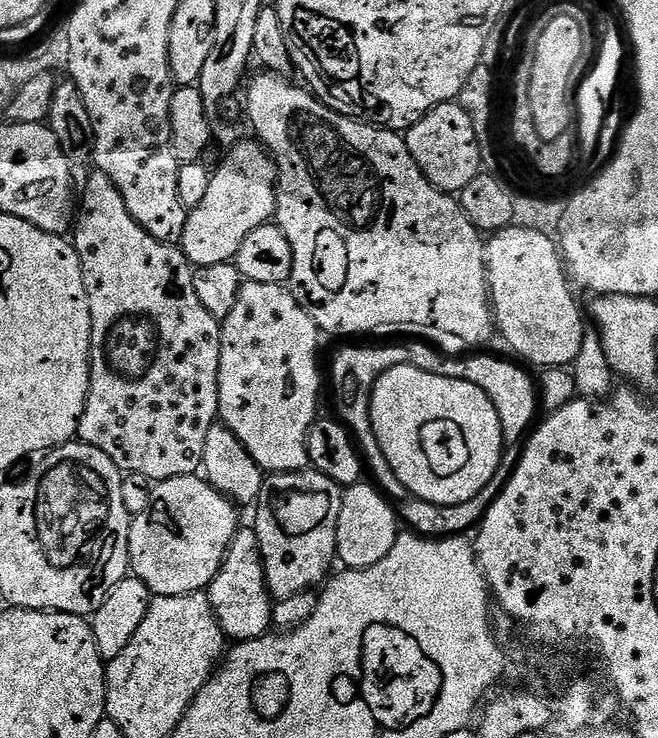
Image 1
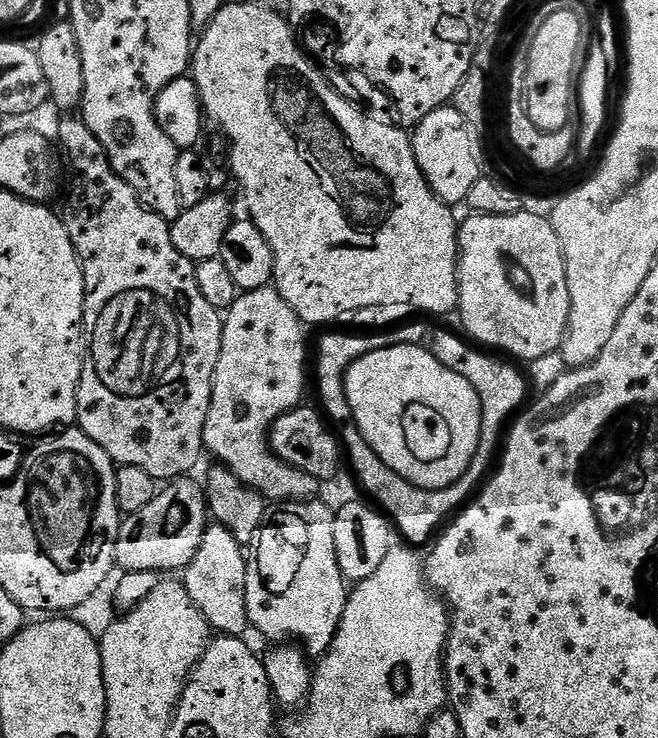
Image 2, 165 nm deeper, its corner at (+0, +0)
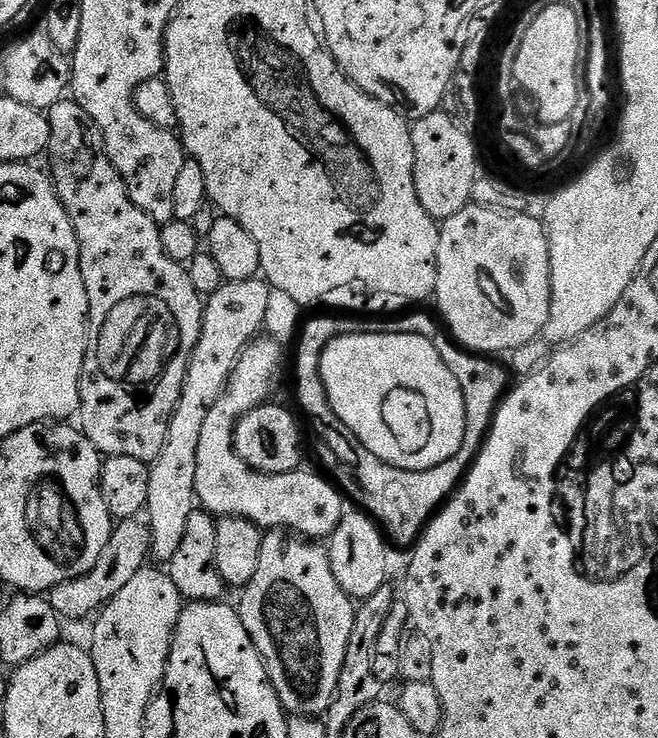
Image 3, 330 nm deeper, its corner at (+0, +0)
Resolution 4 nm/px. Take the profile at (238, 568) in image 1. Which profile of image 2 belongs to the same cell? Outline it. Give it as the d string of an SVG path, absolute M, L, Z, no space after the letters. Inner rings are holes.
M215 522L209 523L207 530L202 534L202 546L198 546L198 554L194 554L194 558L190 563L188 563L187 568L183 569L182 572L182 583L186 594L190 594L190 602L194 602L194 606L198 606L198 610L202 610L202 618L206 618L209 629L213 633L222 636L238 636L243 637L245 635L244 631L249 631L250 625L248 622L248 611L246 610L246 578L248 577L248 566L250 563L249 557L244 557L244 552L246 552L245 545L238 542L238 538L234 538L234 534L230 534L230 530L226 530L226 526L217 524Z

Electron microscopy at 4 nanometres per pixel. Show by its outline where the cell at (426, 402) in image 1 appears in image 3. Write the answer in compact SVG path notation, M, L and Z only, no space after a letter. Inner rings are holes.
M373 330L339 336L334 338L330 342L330 346L326 346L326 350L320 355L320 373L322 382L326 386L326 398L330 398L330 406L334 410L334 414L338 414L338 418L344 423L346 430L350 430L350 434L354 434L354 438L358 438L358 442L362 442L362 446L366 446L366 450L370 450L370 454L382 458L382 462L386 462L390 466L398 466L407 472L429 472L431 468L442 466L442 462L450 462L458 454L458 450L462 450L462 442L466 438L466 405L463 402L462 386L458 382L458 378L454 378L454 374L450 374L450 366L446 366L446 362L442 362L438 350L424 334L415 336L412 332Z

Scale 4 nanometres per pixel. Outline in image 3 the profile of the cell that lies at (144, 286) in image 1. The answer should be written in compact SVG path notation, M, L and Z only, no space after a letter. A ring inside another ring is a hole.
M71 98L59 100L54 106L46 110L50 126L50 140L46 151L48 158L47 171L52 178L52 184L56 187L58 198L64 209L68 211L70 222L74 226L74 234L80 243L80 265L82 266L82 282L86 286L86 298L88 299L88 349L82 366L82 378L80 379L80 410L78 413L78 424L84 436L90 438L90 442L100 452L101 457L125 456L126 458L138 458L146 465L151 465L153 460L162 454L162 446L166 446L166 430L170 430L170 422L174 410L178 406L178 398L182 394L182 386L186 378L188 363L192 357L194 346L200 337L202 322L204 321L205 301L200 292L194 290L194 282L190 282L188 269L185 265L174 262L166 250L162 250L162 238L160 237L161 225L156 224L134 202L128 197L126 182L114 170L110 158L104 153L104 139L98 130L98 126L78 106L78 102Z

